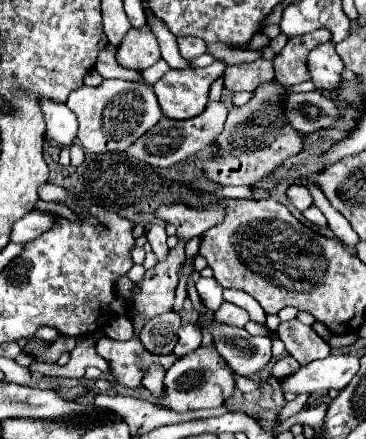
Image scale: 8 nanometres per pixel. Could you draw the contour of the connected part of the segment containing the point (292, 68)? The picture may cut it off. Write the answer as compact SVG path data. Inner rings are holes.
M317 30L305 36L295 36L285 44L285 48L275 56L275 78L277 82L291 86L309 80L309 72L305 68L307 54L331 38L329 30Z

